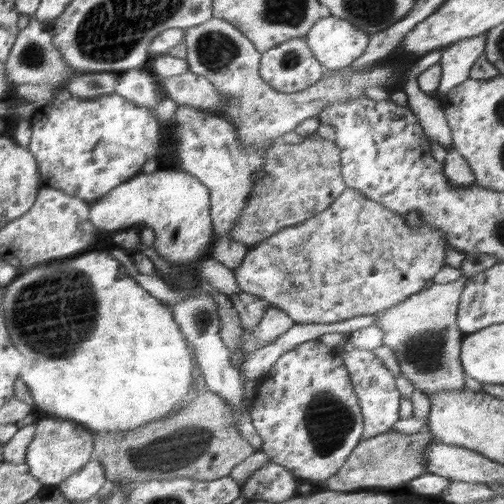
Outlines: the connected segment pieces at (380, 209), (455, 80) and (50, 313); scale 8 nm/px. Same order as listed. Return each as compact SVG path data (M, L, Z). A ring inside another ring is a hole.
M346 188L341 196L338 196L337 200L328 209L318 214L317 217L310 218L309 221L302 222L300 225L282 229L265 242L249 249L244 262L242 262L242 266L233 268L232 271L234 271L234 277L236 277L238 287L242 289L242 292L257 296L260 299L266 300L271 306L284 310L295 323L324 324L350 320L354 316L376 315L380 311L405 301L410 295L420 292L436 276L436 272L444 266L444 258L446 258L447 252L446 237L444 237L442 229L434 229L434 225L424 223L424 221L418 224L418 226L411 228L406 223L406 216L386 209L386 206L382 205L382 203L366 197L366 195L363 195L361 191L355 188Z
M486 33L456 41L442 50L440 66L441 82L438 88L438 101L454 88L470 79L470 70L478 58L484 56Z
M88 252L72 260L62 260L62 262L50 262L42 266L34 266L34 270L28 270L26 274L20 274L6 285L3 290L2 310L5 311L5 322L8 326L14 346L18 348L25 363L22 365L22 382L26 384L34 399L34 406L52 416L60 416L62 419L82 422L85 427L92 432L125 432L133 430L138 426L145 426L150 422L160 422L160 420L173 416L176 411L182 409L182 401L186 400L186 395L194 390L194 360L190 352L190 345L185 338L184 332L178 326L178 322L173 317L167 304L156 300L150 296L144 288L132 280L132 276L122 268L118 260L114 260L108 252Z

